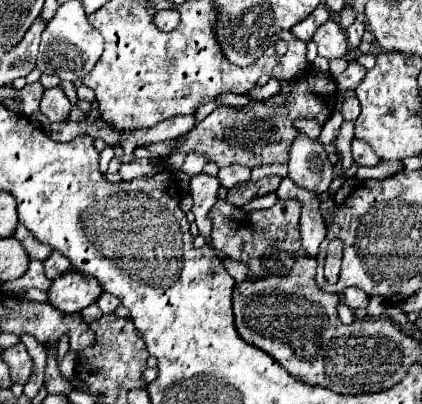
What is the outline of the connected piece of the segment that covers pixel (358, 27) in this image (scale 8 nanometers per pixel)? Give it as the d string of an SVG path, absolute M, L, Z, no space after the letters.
M355 21L355 23L353 23L351 27L347 27L345 31L347 31L347 41L349 41L349 45L351 45L351 47L359 47L361 35L363 35L363 31L365 31L365 25L363 25L361 21Z

